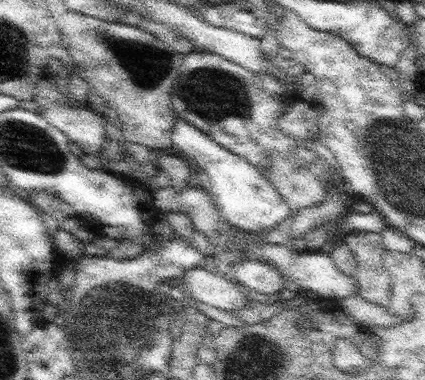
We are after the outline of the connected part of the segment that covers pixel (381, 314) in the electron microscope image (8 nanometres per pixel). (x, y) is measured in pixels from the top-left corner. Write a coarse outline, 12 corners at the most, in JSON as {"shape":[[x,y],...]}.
{"shape":[[359,293],[338,302],[344,315],[359,326],[404,323],[387,308]]}

